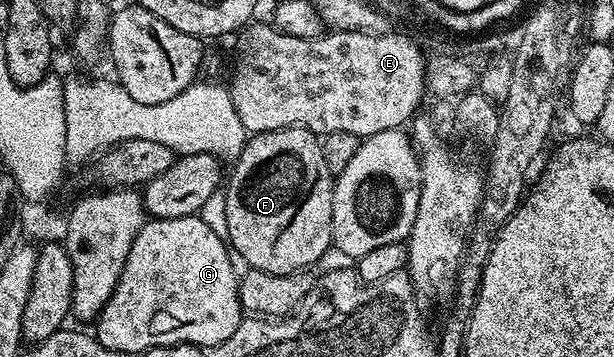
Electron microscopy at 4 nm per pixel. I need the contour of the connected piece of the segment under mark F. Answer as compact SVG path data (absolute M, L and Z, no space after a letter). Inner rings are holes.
M303 128L258 132L246 139L243 150L232 161L231 168L233 173L230 176L228 173L223 191L227 206L228 243L232 251L238 257L241 255L249 268L258 268L271 275L291 275L292 272L313 268L333 243L335 176L327 170L319 136Z

